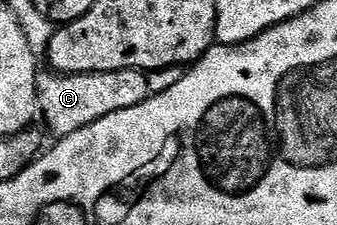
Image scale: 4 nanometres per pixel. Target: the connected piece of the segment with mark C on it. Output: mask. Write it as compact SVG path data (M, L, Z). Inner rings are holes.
M118 70L104 74L61 74L43 72L39 76L39 108L42 121L47 121L46 129L52 130L55 136L64 138L73 132L81 132L89 124L101 120L101 116L109 116L109 112L121 112L121 108L133 108L133 104L146 102L149 97L147 74L144 71Z

